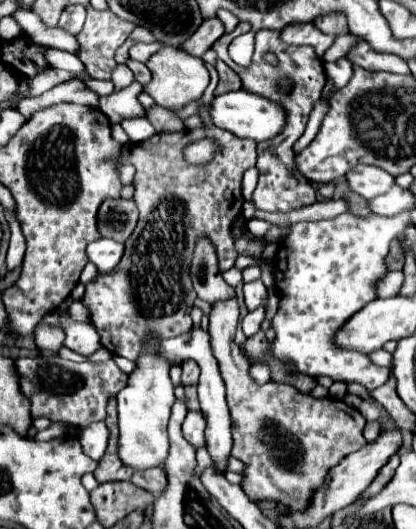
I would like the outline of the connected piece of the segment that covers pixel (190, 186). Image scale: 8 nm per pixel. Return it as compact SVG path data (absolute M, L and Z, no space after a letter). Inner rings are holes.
M203 106L199 114L201 114L201 118L205 120L205 128L183 130L183 132L175 132L175 134L155 134L153 138L149 138L149 140L141 142L141 144L135 144L129 152L123 152L123 154L121 154L121 162L123 162L123 164L133 164L135 170L137 170L135 180L133 180L133 186L135 186L135 204L137 204L137 208L139 208L139 222L137 222L137 226L135 226L135 230L133 230L133 234L129 236L129 240L125 242L125 254L123 254L117 270L109 272L109 274L97 274L97 276L87 284L83 302L85 302L85 304L89 306L89 310L91 310L91 322L93 322L93 326L97 328L97 332L99 332L99 336L101 336L101 344L103 344L111 354L123 356L123 358L127 358L127 360L137 360L137 358L139 358L139 354L141 354L143 348L145 348L143 340L147 338L147 334L157 334L157 342L163 342L165 338L171 338L171 336L175 336L175 334L183 334L185 330L189 330L189 328L193 326L189 312L191 312L193 302L195 302L195 290L193 290L193 284L191 284L191 278L189 278L189 258L191 258L191 254L193 254L193 242L195 242L197 236L205 234L207 238L211 238L211 242L215 244L217 256L219 256L219 270L221 270L221 272L233 268L235 258L237 258L237 250L235 250L235 246L233 246L231 228L233 228L233 222L237 220L237 216L241 214L241 208L243 208L243 206L241 206L241 178L243 178L243 172L245 172L247 168L255 166L255 162L257 162L257 142L253 142L253 140L243 140L243 138L237 138L235 134L229 134L229 132L225 132L225 130L221 130L221 128L215 128L215 126L209 122L209 106ZM205 134L219 134L219 152L217 152L217 154L211 158L211 162L207 162L207 164L187 164L187 162L183 160L183 150L185 150L191 142L197 142L199 136L205 136Z

